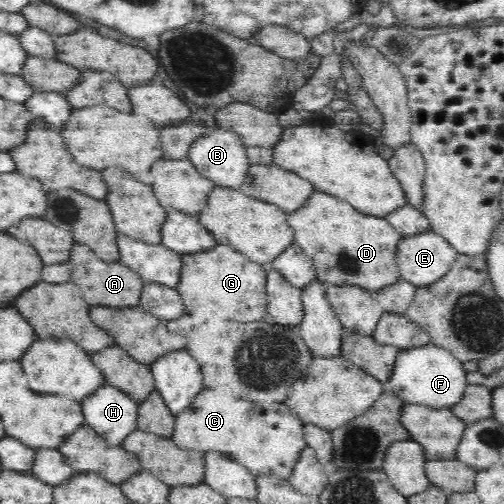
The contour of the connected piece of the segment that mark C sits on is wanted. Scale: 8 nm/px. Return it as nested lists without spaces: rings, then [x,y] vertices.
[[[203,390],[187,409],[175,414],[174,432],[170,439],[180,448],[202,453],[217,451],[245,466],[254,475],[273,474],[287,479],[300,454],[307,447],[305,423],[285,402],[256,404],[238,400],[220,390]]]

